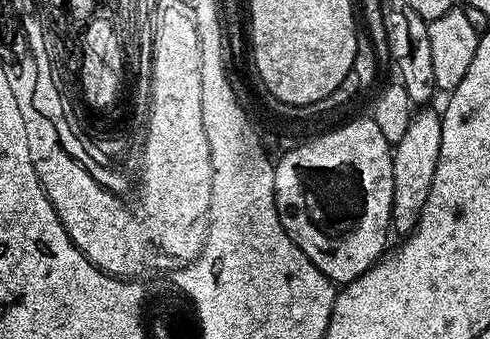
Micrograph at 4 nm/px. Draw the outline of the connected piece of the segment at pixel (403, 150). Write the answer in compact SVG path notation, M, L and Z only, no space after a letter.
M422 107L418 113L409 118L406 126L397 134L392 145L394 158L392 159L392 217L390 227L395 234L409 235L414 232L418 225L420 215L424 211L424 203L428 203L428 191L432 187L432 175L436 175L436 163L440 159L440 131L442 130L442 119L439 110L434 107Z

